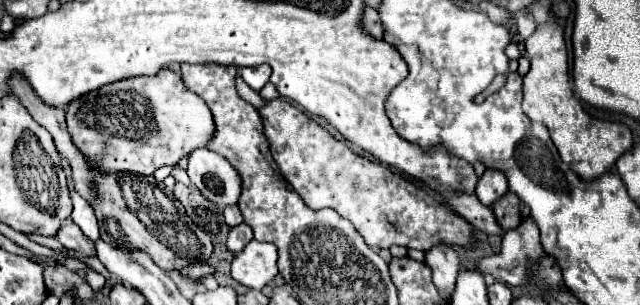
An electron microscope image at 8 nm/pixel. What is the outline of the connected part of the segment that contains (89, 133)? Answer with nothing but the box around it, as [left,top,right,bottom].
[66,69,214,175]

